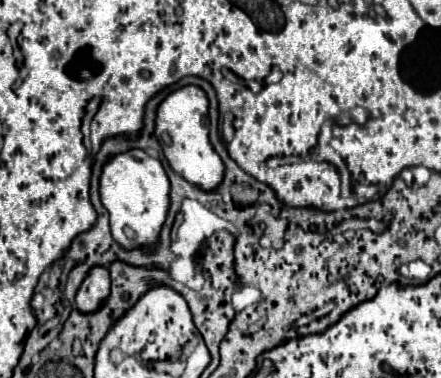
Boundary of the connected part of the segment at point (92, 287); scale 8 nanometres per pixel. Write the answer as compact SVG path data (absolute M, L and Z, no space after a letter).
M95 266L89 276L83 280L79 292L77 292L77 310L81 314L93 314L101 308L101 304L105 306L107 298L111 294L111 278L109 278L109 270L103 266Z

